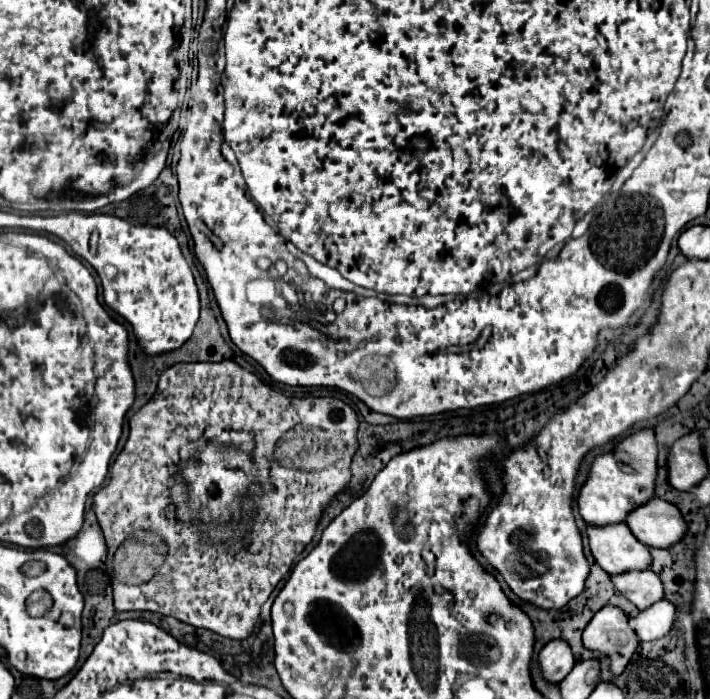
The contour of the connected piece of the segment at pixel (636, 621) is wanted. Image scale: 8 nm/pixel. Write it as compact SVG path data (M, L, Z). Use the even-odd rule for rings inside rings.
M659 600L659 602L651 604L649 608L641 610L633 618L631 626L641 642L643 640L657 640L657 638L665 636L665 632L669 632L673 618L675 618L675 606L669 604L667 600Z

